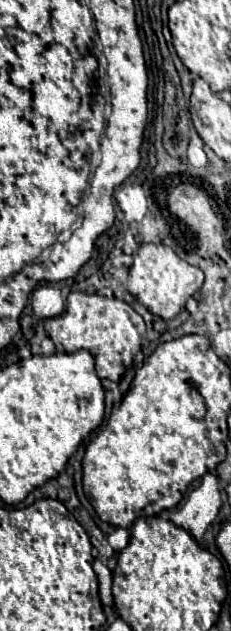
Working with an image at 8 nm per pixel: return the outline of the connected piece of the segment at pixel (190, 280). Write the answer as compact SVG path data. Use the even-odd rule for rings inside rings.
M140 244L140 248L132 254L132 266L128 276L128 292L140 300L152 314L162 320L174 318L186 304L186 300L200 290L204 282L204 274L200 268L184 262L178 254L164 244Z

